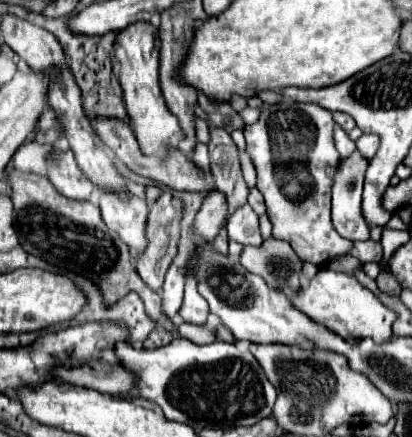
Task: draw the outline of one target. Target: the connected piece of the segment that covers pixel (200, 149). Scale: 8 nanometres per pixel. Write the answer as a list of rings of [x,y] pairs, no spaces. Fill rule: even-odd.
[[[198,143],[192,155],[192,161],[198,163],[200,167],[204,167],[204,171],[210,171],[210,159],[208,159],[208,147],[204,143]]]

